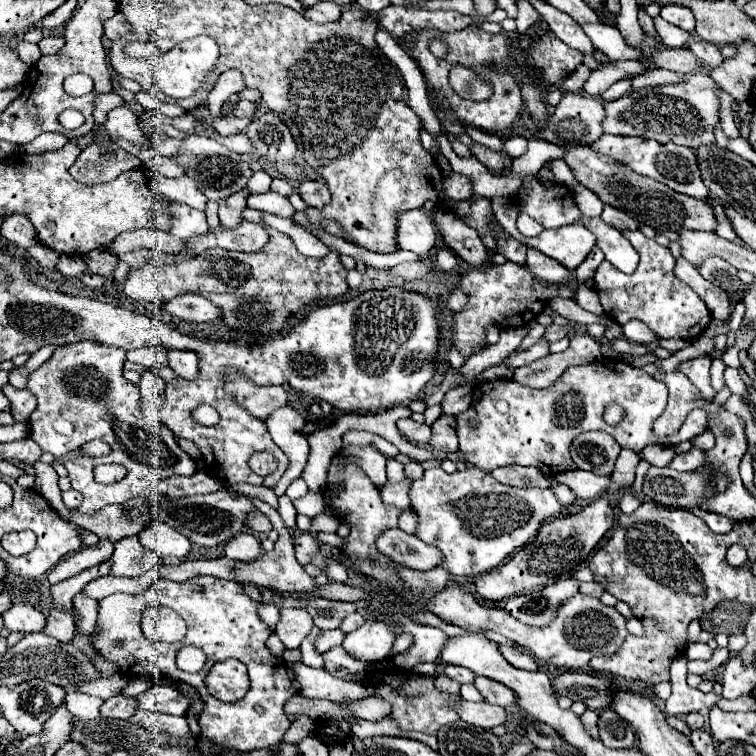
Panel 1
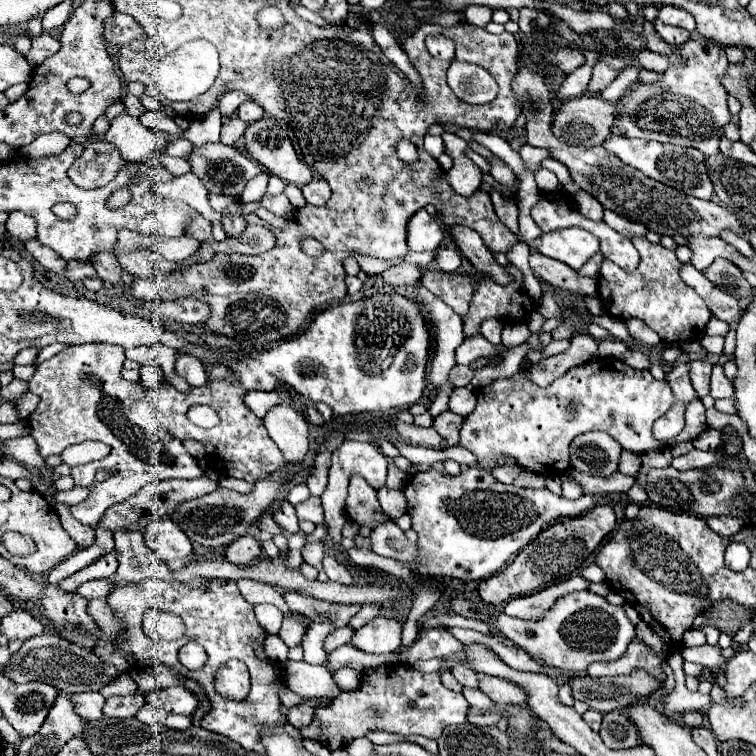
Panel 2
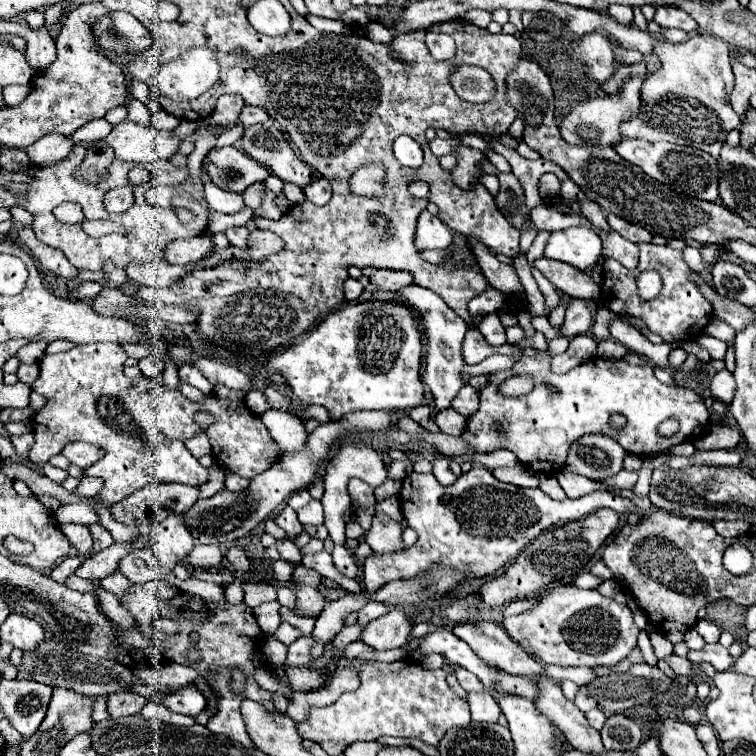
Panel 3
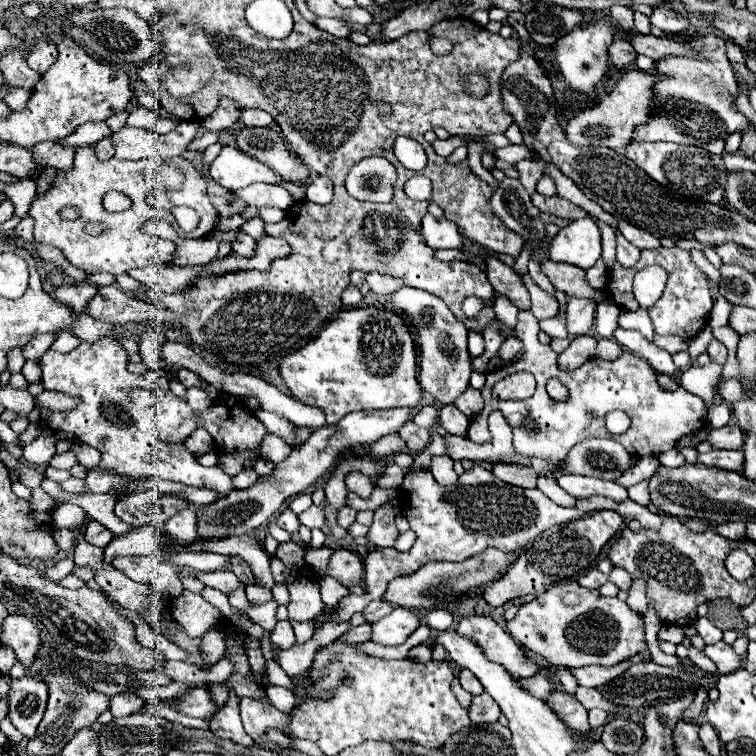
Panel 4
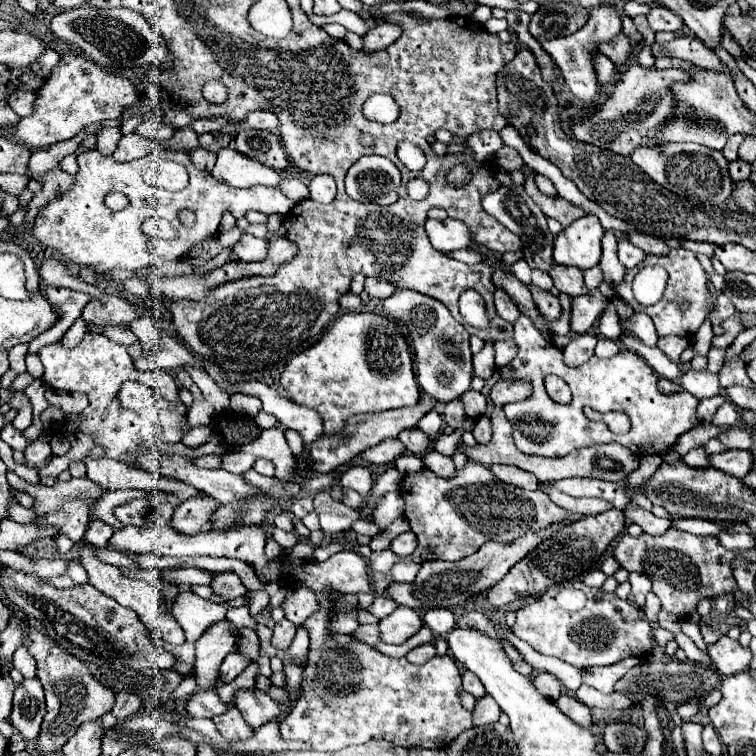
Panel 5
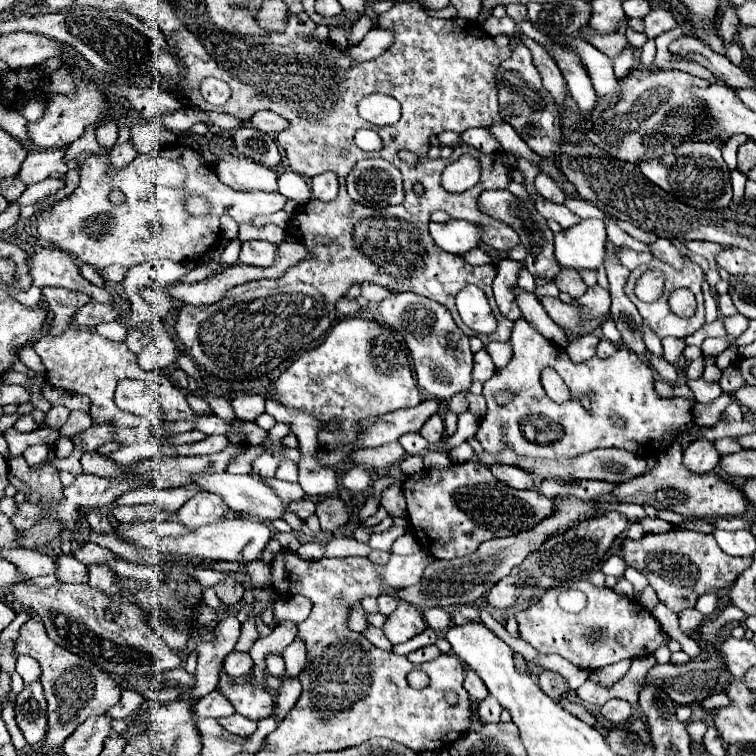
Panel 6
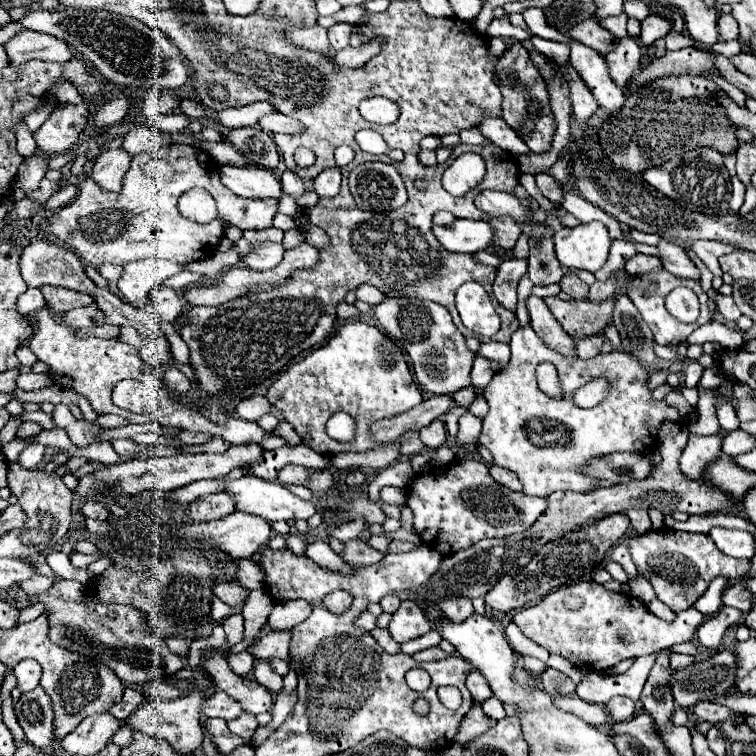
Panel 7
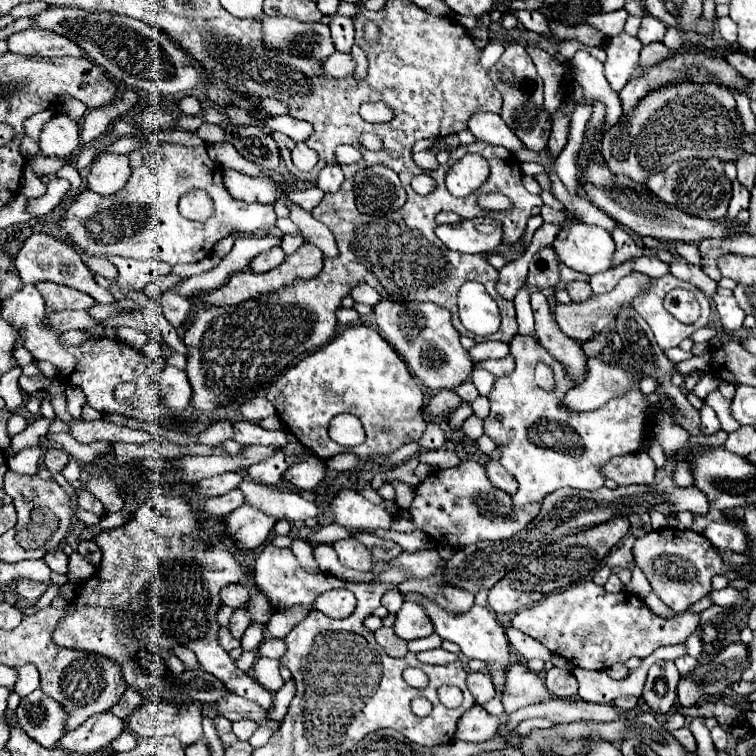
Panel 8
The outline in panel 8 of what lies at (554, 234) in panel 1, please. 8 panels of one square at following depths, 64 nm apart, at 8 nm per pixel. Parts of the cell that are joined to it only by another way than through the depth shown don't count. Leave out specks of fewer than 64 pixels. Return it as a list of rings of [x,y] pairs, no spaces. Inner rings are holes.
[[[568,222],[552,246],[562,264],[584,274],[606,272],[616,248],[610,232],[582,222]]]

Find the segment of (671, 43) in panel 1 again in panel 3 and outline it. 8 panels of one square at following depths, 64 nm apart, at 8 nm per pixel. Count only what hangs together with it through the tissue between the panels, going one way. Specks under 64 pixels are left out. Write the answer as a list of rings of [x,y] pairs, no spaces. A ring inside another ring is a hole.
[[[662,28],[662,36],[664,36],[668,42],[674,42],[674,44],[688,40],[688,32],[676,30],[676,28]]]

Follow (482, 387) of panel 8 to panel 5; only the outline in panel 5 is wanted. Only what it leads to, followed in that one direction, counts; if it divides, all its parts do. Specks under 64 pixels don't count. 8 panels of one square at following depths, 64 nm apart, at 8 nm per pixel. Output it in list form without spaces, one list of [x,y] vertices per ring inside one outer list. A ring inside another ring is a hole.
[[[494,340],[484,342],[484,348],[478,354],[473,355],[472,363],[475,376],[484,378],[484,380],[490,378],[496,369],[494,364]]]

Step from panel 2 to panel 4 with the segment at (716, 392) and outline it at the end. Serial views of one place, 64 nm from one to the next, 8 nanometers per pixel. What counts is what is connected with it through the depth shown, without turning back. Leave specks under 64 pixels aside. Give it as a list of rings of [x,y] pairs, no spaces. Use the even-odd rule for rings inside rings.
[[[720,378],[718,386],[716,386],[716,392],[718,392],[718,396],[720,396],[726,404],[734,404],[736,400],[740,400],[742,386],[740,386],[740,382],[734,380],[734,378]]]

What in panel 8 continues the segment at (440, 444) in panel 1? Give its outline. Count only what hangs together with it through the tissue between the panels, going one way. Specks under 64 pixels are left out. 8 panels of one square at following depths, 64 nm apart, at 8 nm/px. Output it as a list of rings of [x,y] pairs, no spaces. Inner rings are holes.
[[[472,380],[460,384],[454,392],[456,392],[456,396],[460,396],[460,398],[462,398],[464,402],[468,402],[468,404],[472,404],[472,402],[478,398],[478,390],[476,390],[476,386],[472,384]]]

